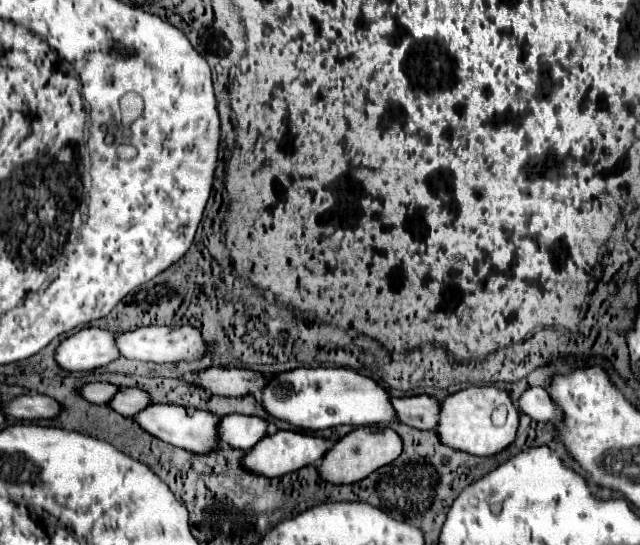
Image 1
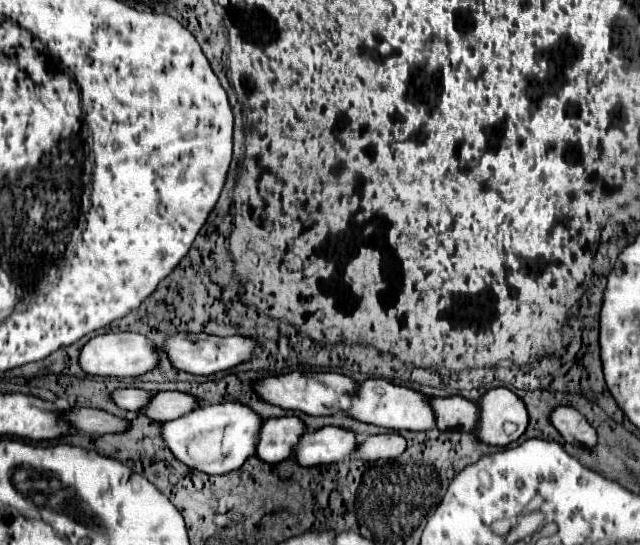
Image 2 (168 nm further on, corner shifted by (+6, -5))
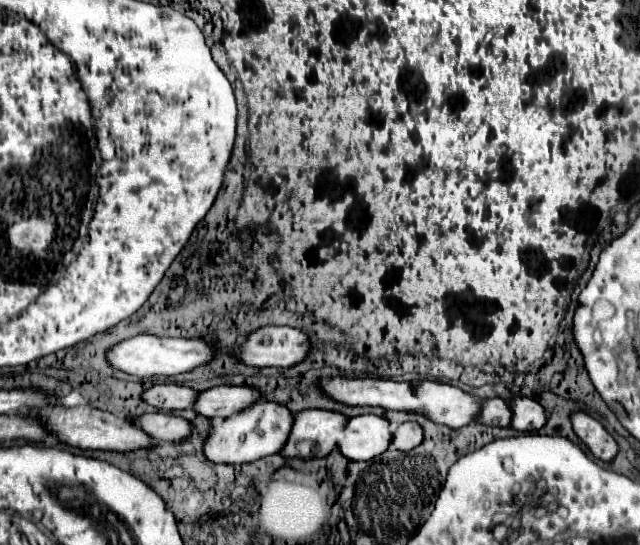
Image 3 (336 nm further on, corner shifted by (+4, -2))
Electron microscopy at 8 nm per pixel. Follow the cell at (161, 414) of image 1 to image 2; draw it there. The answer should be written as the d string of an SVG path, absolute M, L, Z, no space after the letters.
M220 403L200 407L178 421L164 423L162 435L172 453L188 467L208 475L222 475L240 469L246 459L256 455L260 427L262 417L252 407L244 403Z

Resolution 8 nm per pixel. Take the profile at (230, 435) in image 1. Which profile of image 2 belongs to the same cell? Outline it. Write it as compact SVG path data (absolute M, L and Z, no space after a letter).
M280 417L280 419L266 419L262 425L262 437L258 443L258 457L266 463L280 463L282 459L294 457L294 449L304 435L306 425L298 417Z

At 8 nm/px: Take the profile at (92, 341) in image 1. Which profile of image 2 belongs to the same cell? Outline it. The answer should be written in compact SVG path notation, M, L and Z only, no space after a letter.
M104 333L90 339L80 351L80 367L102 377L140 377L158 367L158 349L140 333Z

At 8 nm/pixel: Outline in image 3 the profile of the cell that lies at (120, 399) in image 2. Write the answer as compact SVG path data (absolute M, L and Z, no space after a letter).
M154 384L142 392L142 400L162 412L184 410L194 404L196 392L178 384Z

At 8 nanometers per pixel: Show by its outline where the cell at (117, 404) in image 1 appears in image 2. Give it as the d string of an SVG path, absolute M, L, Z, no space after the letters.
M166 391L166 393L154 393L154 405L150 405L150 409L144 409L142 413L156 421L172 421L192 413L194 409L198 409L198 405L200 401L190 393Z

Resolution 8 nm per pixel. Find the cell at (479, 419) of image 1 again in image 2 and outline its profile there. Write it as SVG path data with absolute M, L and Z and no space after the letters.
M506 387L490 389L480 403L482 417L476 437L488 445L506 447L516 441L528 427L528 411L524 401Z

